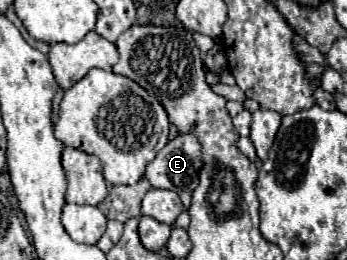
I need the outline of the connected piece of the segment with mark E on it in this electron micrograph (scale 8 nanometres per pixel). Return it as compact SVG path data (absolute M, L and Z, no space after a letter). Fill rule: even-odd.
M194 130L178 132L176 138L156 154L146 166L146 178L154 188L166 188L174 192L192 194L198 186L198 174L202 170L202 144Z

